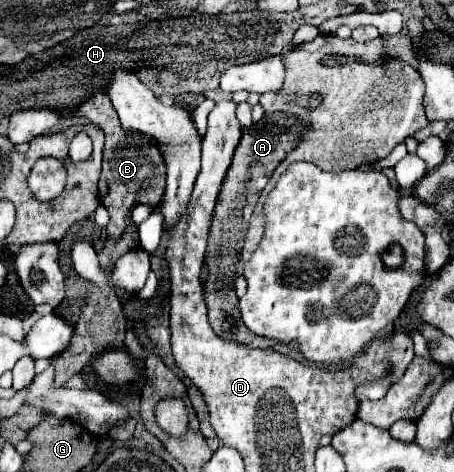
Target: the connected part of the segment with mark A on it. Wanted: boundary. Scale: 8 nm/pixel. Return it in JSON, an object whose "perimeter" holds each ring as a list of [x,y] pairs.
{"perimeter":[[[274,113],[270,117],[262,117],[258,121],[258,127],[254,125],[254,127],[244,129],[244,135],[242,135],[242,139],[240,139],[240,143],[236,147],[232,165],[230,165],[230,169],[226,173],[224,183],[222,183],[222,189],[220,189],[220,195],[218,195],[218,201],[216,201],[216,207],[214,207],[214,215],[212,215],[210,235],[208,235],[208,247],[206,247],[206,267],[208,267],[208,273],[206,273],[206,279],[204,279],[202,287],[204,287],[204,301],[206,301],[206,307],[208,307],[210,327],[214,329],[214,333],[218,337],[222,337],[226,341],[242,343],[242,345],[248,345],[248,347],[270,347],[270,343],[276,343],[276,341],[270,341],[270,339],[260,339],[250,329],[246,329],[246,325],[244,325],[244,321],[240,317],[240,307],[238,307],[238,297],[236,297],[236,291],[234,291],[234,281],[238,277],[240,249],[244,245],[244,237],[246,237],[246,231],[248,231],[248,223],[250,223],[254,205],[256,205],[262,189],[266,187],[272,171],[288,155],[288,151],[294,149],[294,145],[298,145],[300,131],[302,131],[302,127],[296,123],[296,119],[294,117],[286,117],[286,113]]]}

